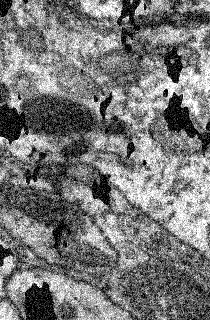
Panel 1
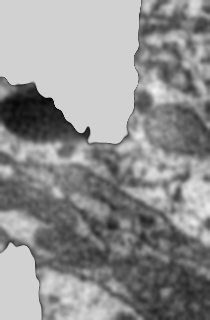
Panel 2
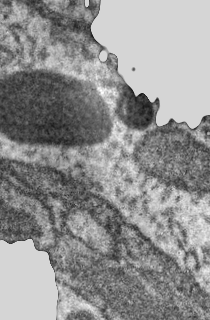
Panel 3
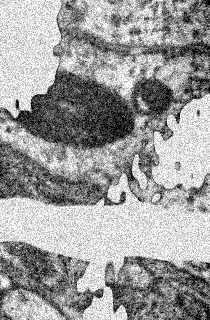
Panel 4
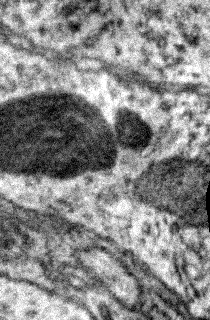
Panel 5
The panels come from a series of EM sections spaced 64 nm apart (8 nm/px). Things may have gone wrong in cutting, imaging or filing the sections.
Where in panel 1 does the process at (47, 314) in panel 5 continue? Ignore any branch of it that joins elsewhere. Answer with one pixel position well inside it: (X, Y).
(75, 319)

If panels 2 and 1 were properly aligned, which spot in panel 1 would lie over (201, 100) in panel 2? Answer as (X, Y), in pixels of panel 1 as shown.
(209, 110)

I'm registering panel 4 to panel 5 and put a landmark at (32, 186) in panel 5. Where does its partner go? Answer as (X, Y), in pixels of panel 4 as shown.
(61, 160)

